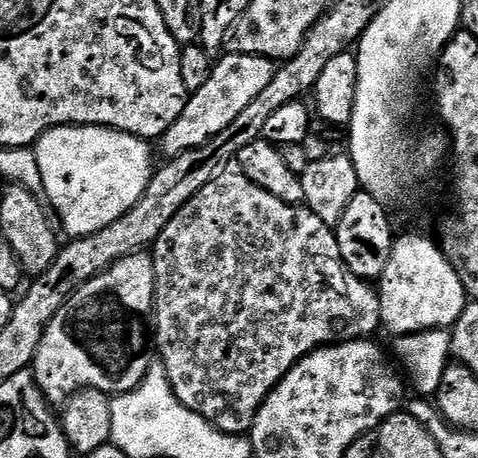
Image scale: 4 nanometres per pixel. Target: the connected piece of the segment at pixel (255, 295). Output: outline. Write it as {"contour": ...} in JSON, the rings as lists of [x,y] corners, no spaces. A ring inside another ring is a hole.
{"contour":[[[230,167],[222,171],[218,177],[211,179],[195,199],[183,206],[163,227],[163,235],[151,246],[151,256],[155,267],[155,299],[153,300],[153,321],[155,322],[155,349],[159,352],[159,360],[165,364],[167,379],[173,388],[173,394],[191,411],[203,415],[220,433],[248,434],[253,428],[253,420],[259,407],[271,395],[274,387],[282,381],[304,357],[321,349],[324,345],[339,345],[343,341],[359,341],[374,336],[381,324],[381,294],[368,281],[362,281],[343,263],[339,255],[339,243],[336,232],[327,223],[323,223],[318,215],[301,205],[288,205],[283,199],[275,199],[263,187],[251,183],[240,167]]]}

